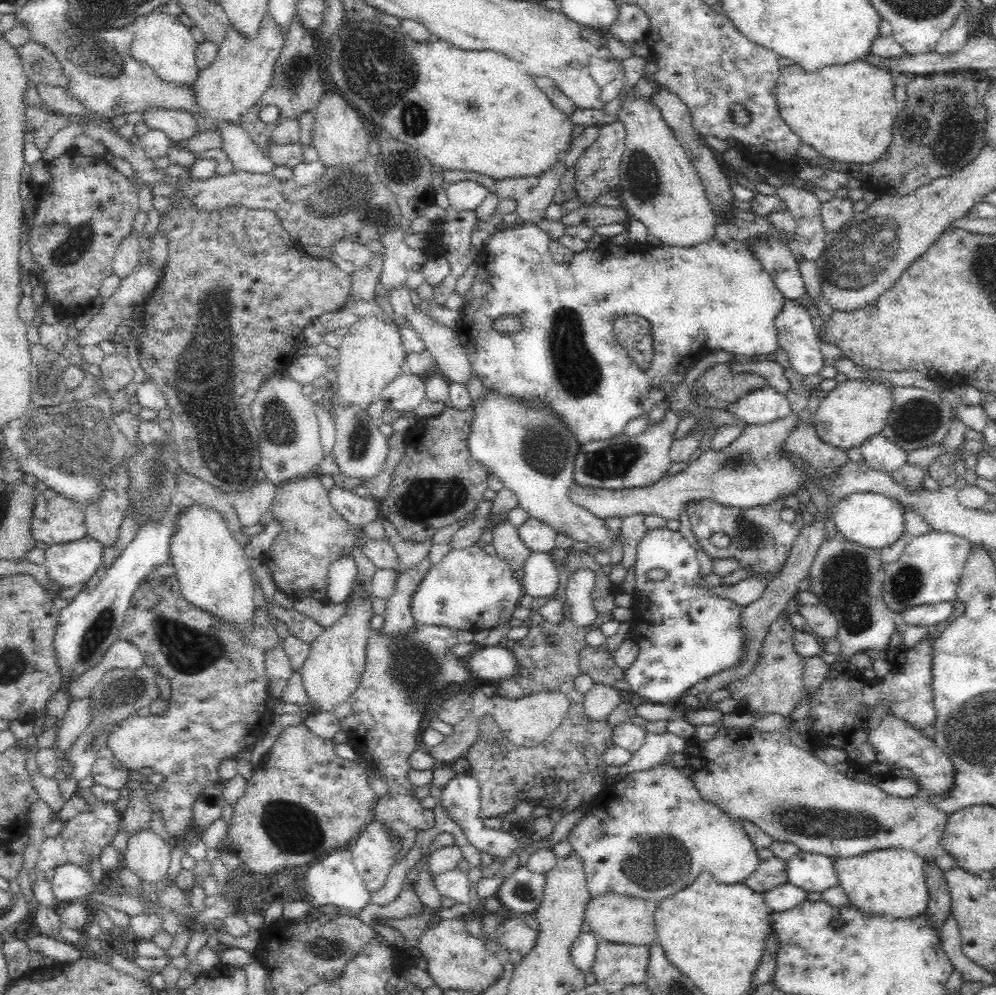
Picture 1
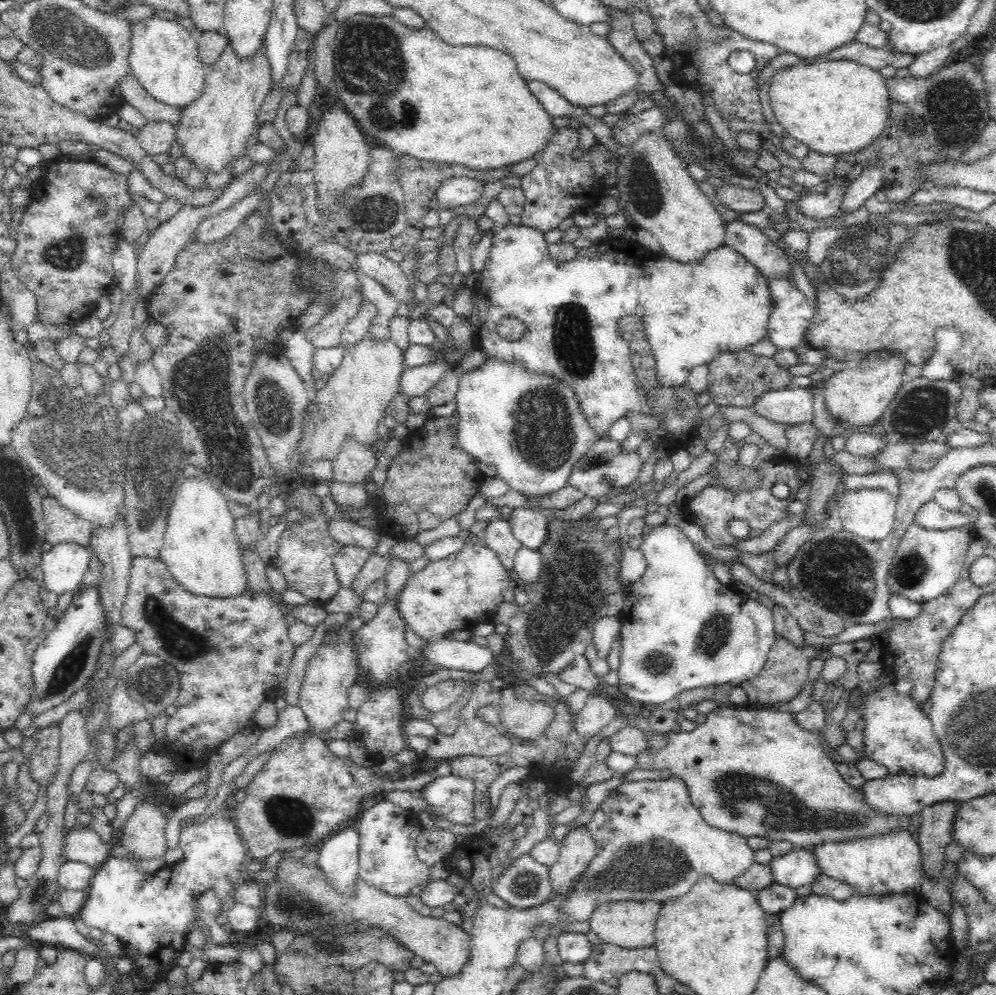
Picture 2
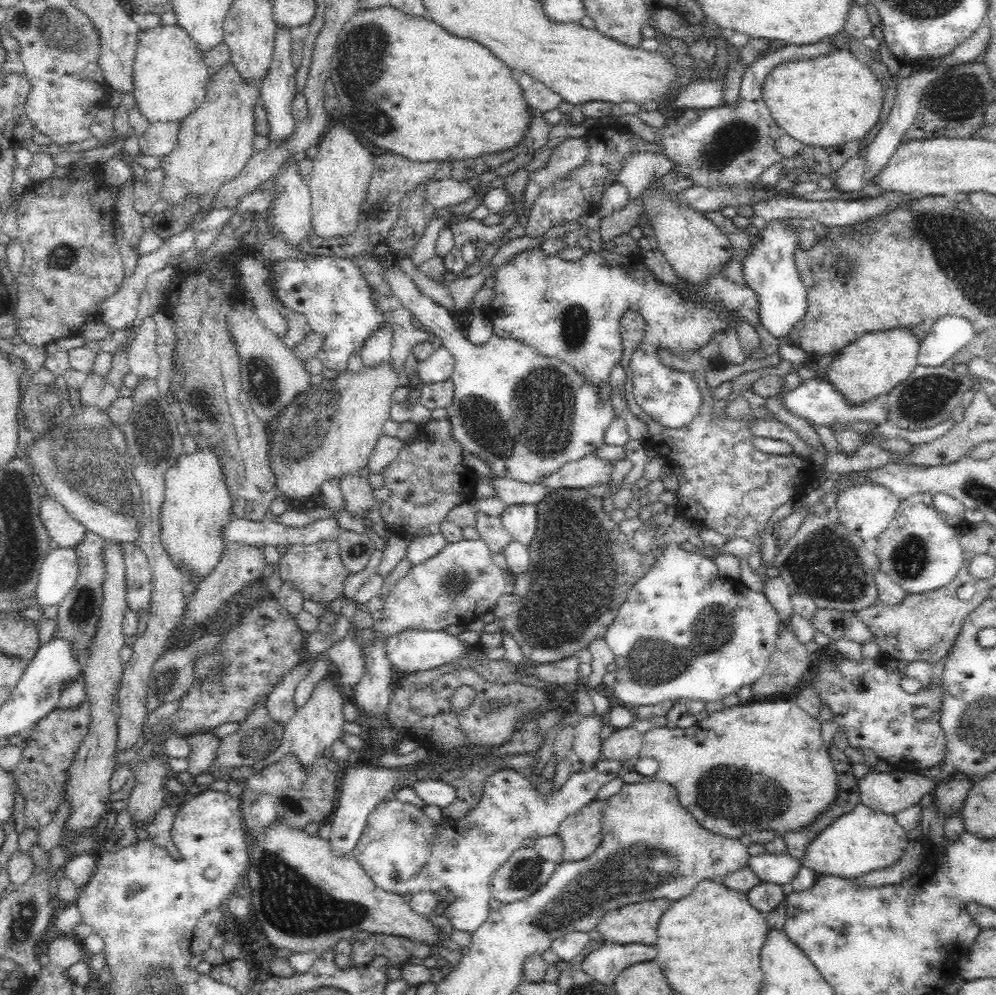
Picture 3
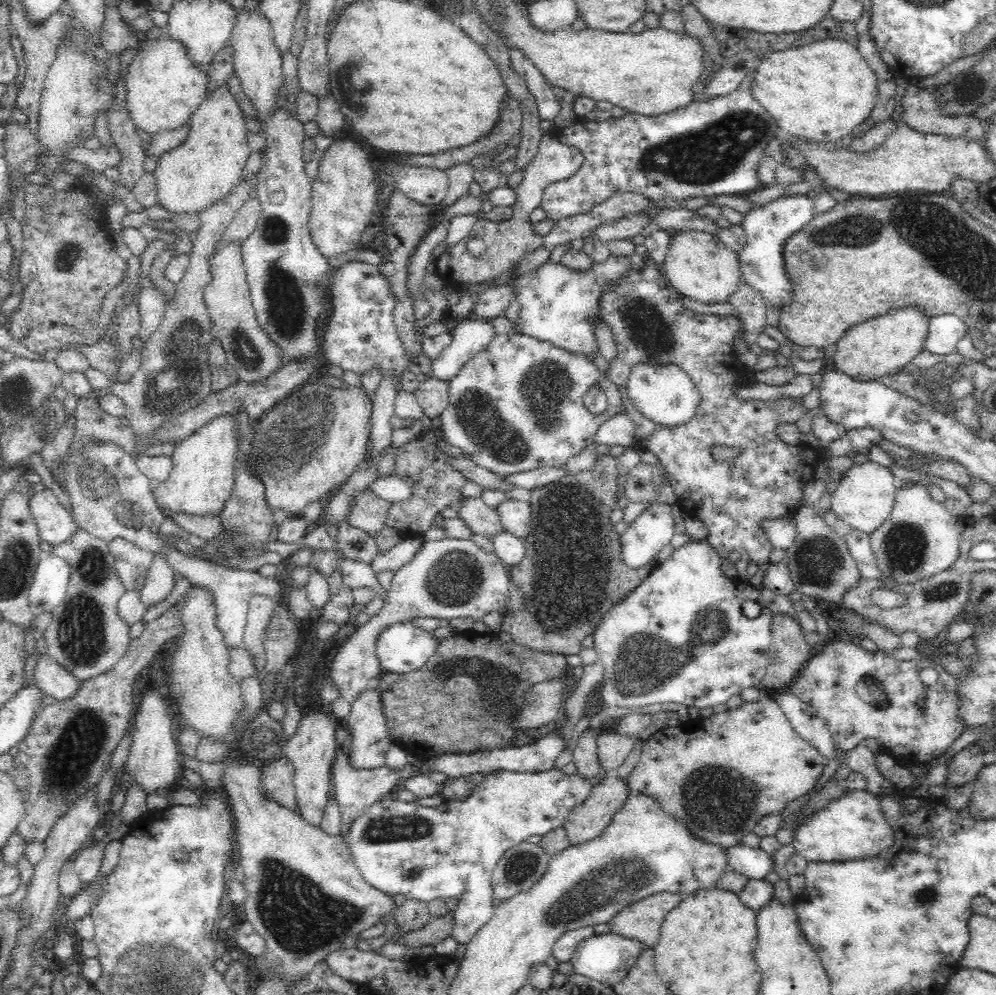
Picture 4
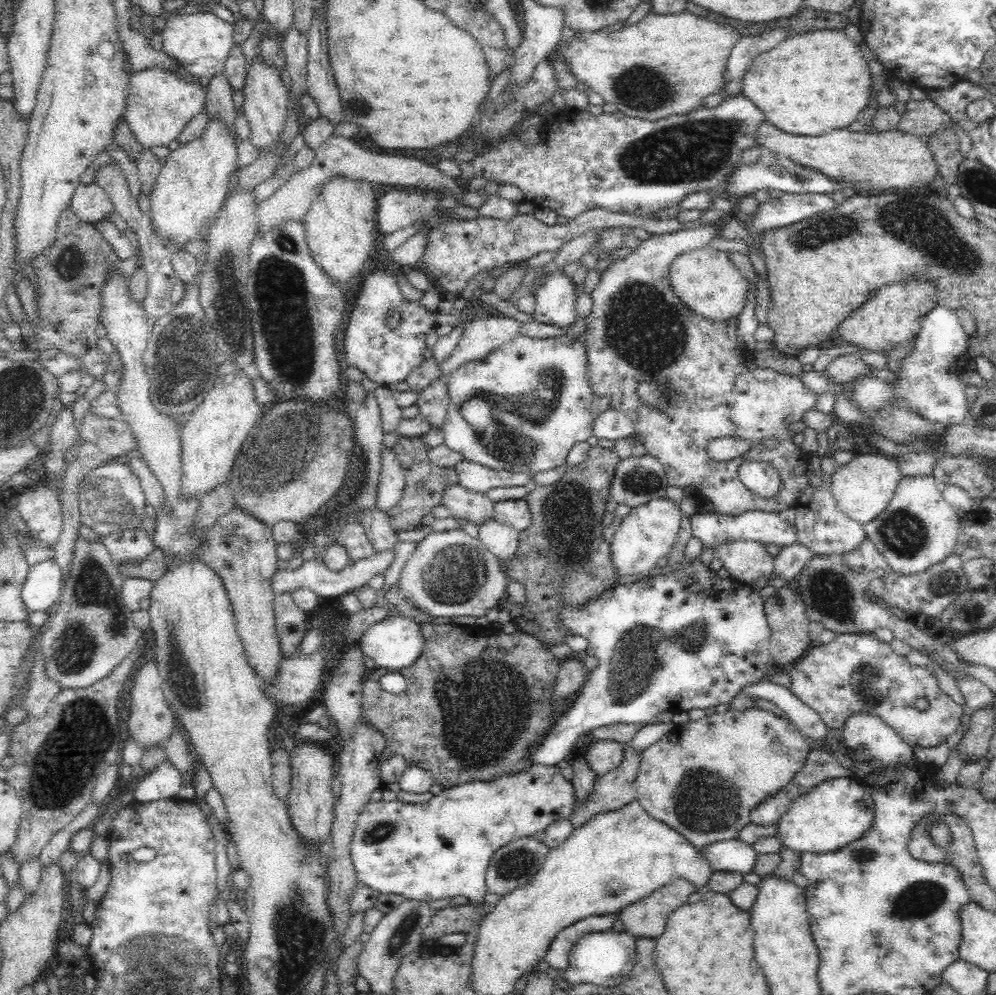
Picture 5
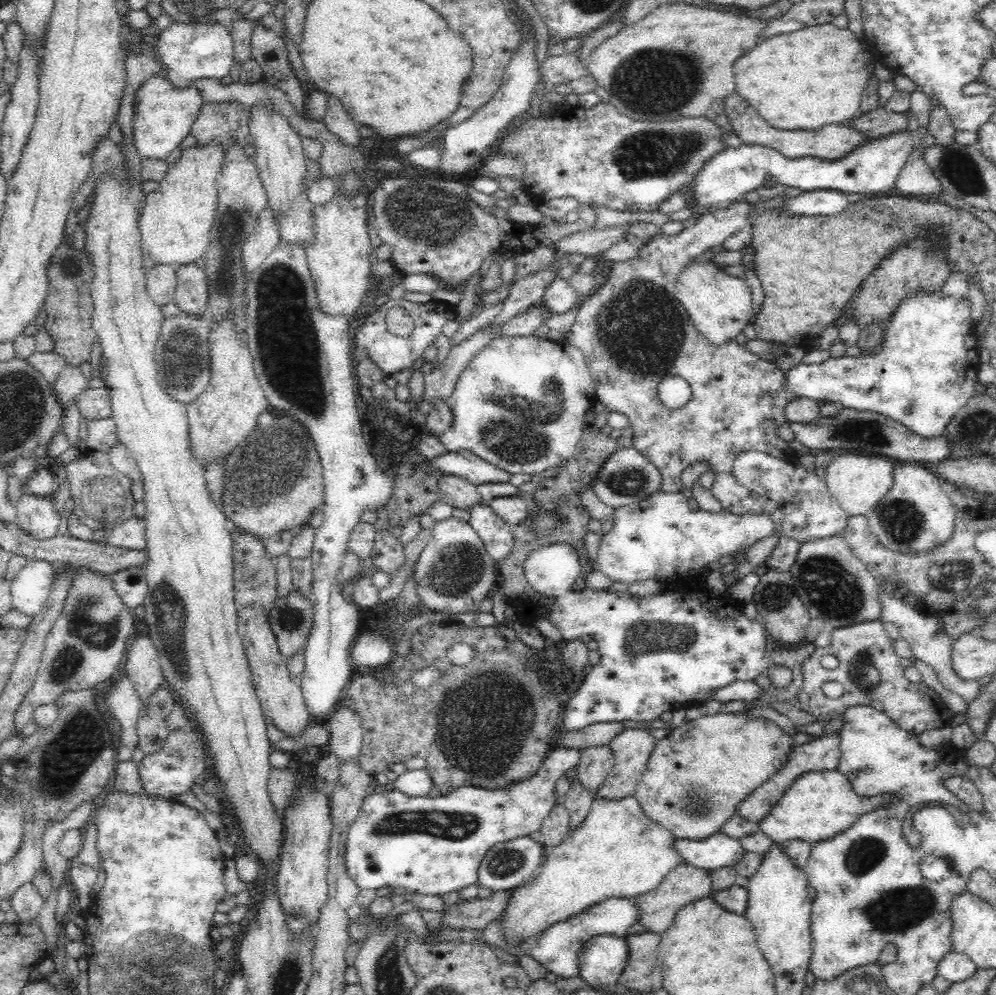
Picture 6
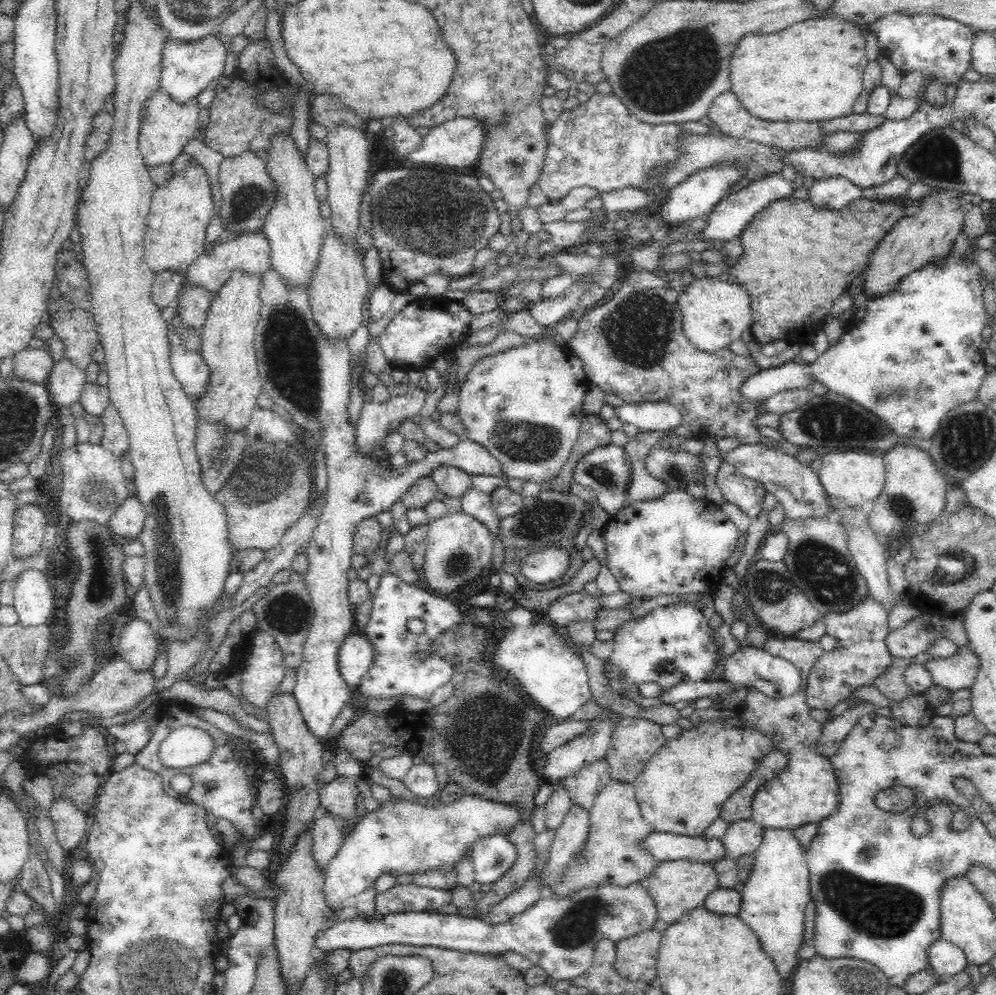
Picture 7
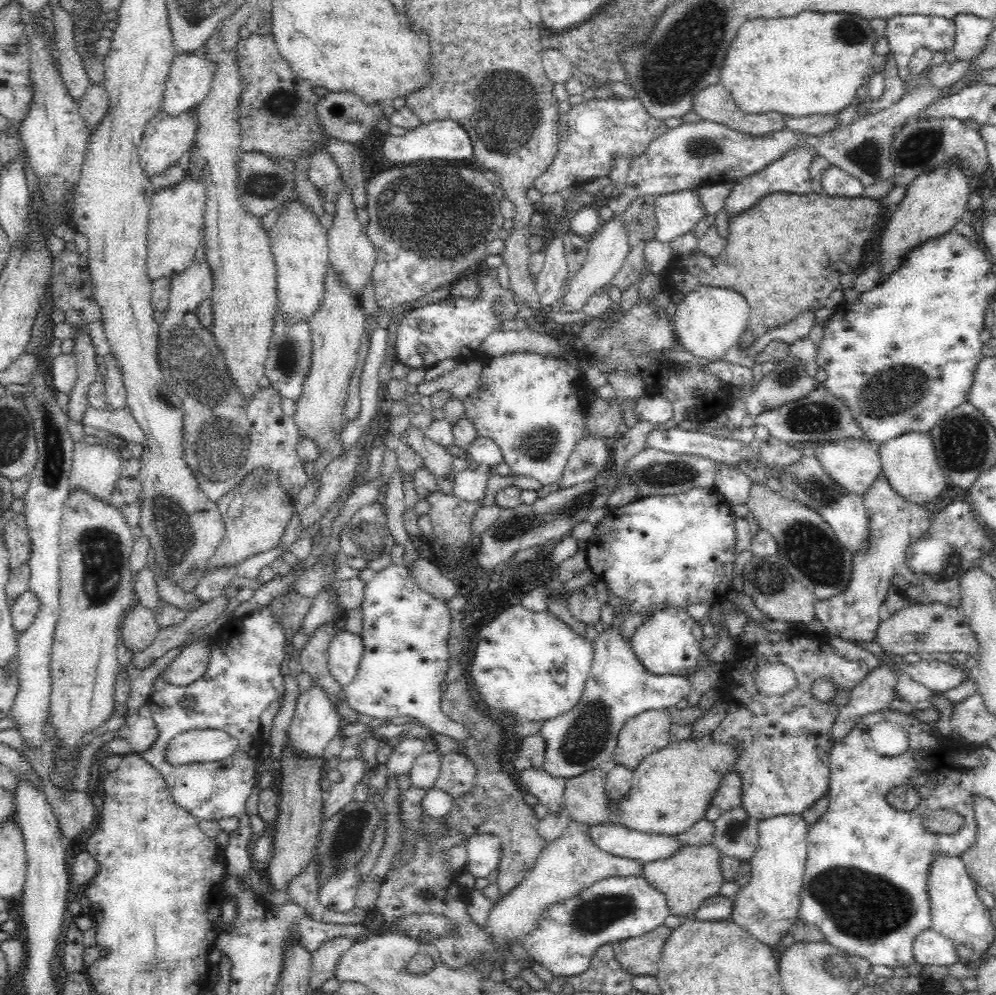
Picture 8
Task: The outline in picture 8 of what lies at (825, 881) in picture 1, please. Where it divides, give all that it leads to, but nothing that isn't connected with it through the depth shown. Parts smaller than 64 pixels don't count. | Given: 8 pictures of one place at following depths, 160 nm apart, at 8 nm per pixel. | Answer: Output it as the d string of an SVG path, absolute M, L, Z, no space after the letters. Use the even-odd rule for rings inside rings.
M616 823L592 825L586 833L598 849L614 856L635 858L644 865L658 858L668 858L683 846L674 835L638 832Z

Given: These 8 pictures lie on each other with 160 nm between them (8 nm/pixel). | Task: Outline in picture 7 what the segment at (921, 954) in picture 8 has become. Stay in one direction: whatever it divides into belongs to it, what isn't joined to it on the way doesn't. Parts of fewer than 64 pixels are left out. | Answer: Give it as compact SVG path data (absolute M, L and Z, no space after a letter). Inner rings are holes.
M942 938L929 945L926 959L935 975L947 978L964 971L968 962L965 953L958 946Z

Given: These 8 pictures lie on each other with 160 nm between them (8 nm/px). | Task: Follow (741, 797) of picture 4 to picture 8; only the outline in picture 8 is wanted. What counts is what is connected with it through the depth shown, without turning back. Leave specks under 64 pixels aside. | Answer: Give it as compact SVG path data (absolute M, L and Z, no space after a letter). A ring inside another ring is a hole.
M710 736L698 740L689 738L680 742L670 741L668 746L646 756L637 766L632 773L632 788L629 788L620 800L607 798L607 773L596 767L565 781L563 808L569 813L572 821L589 826L609 824L612 821L612 824L616 822L626 828L648 834L680 834L704 818L704 810L710 804L718 782L730 770L732 760L736 760L736 751L732 751L732 747L728 745L712 741Z

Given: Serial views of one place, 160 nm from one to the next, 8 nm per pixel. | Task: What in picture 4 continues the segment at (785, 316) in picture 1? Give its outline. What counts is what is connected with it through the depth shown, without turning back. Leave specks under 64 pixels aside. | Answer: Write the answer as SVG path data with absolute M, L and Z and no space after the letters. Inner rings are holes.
M812 193L790 196L778 196L776 200L761 207L754 207L742 214L740 224L746 233L744 249L739 252L741 270L741 285L755 288L761 293L765 303L779 308L788 304L792 296L792 283L788 282L788 275L784 271L784 257L782 244L786 238L799 232L817 213Z

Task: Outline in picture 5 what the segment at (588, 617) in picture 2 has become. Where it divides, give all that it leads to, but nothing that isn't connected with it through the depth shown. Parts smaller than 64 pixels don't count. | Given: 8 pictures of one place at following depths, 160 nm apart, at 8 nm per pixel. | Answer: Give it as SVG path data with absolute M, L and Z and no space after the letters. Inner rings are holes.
M599 445L591 447L588 458L582 464L566 471L561 480L553 485L530 488L525 497L531 513L530 526L518 532L516 552L508 560L502 561L508 581L520 583L524 588L525 600L522 603L516 602L509 593L506 593L499 607L510 612L510 621L520 631L538 637L542 643L562 644L564 638L571 635L560 621L562 606L586 604L588 600L600 596L604 590L614 587L614 582L619 577L610 558L609 541L602 537L602 516L605 515L614 470L620 460L611 449L601 448Z

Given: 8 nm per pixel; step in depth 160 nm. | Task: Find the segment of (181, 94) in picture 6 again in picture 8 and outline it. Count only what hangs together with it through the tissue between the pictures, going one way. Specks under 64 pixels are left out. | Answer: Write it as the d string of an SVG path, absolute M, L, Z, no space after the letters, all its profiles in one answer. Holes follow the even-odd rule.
M195 108L178 116L170 116L162 110L158 111L148 122L138 149L139 165L144 174L150 178L152 175L164 172L170 166L178 164L183 155L194 145L195 134Z

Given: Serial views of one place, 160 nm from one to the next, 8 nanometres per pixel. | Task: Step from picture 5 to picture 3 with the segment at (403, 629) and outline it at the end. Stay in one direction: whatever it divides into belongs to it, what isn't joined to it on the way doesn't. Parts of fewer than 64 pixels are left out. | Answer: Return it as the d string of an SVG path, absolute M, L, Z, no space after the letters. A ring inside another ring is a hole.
M408 629L392 634L384 640L386 657L397 673L413 673L448 664L448 662L464 656L466 648L468 645L461 644L456 635L450 635L443 630Z

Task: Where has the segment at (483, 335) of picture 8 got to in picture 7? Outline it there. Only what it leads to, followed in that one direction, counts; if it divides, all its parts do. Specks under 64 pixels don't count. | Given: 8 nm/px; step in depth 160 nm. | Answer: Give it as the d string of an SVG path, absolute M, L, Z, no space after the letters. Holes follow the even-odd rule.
M445 296L417 299L392 318L380 336L379 346L393 367L421 370L432 365L436 354L444 358L454 354L455 348L469 335L470 322L475 315L462 301Z

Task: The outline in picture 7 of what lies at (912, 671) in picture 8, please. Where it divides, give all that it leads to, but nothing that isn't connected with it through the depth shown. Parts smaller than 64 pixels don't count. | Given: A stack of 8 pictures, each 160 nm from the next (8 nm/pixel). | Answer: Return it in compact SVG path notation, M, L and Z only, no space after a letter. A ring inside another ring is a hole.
M970 646L959 647L952 656L946 658L932 658L925 665L928 673L930 673L930 677L932 677L932 684L949 691L970 688L972 682L976 680L978 672L978 658L976 658L976 653L974 653Z

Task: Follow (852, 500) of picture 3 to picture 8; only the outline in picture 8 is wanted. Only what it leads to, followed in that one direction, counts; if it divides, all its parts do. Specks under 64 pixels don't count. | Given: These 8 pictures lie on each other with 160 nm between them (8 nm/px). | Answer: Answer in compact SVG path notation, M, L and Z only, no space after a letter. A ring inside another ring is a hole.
M847 439L829 441L812 445L816 459L822 464L824 471L846 491L860 496L872 487L872 483L883 473L879 450L873 450L867 439Z

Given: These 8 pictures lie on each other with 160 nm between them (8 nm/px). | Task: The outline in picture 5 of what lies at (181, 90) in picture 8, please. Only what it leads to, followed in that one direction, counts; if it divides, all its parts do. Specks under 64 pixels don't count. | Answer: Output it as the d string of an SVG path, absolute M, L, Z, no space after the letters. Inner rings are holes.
M212 12L176 14L167 17L166 27L162 30L162 49L190 74L214 78L224 73L226 59L235 42L233 36L234 26L220 20Z

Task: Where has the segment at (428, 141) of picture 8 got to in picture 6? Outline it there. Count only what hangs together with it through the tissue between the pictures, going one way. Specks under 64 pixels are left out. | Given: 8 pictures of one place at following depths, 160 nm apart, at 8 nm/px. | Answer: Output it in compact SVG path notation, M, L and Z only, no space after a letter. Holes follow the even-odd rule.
M531 29L523 36L519 51L510 59L504 71L502 86L496 96L468 116L464 122L453 124L444 130L439 143L443 145L437 168L443 172L466 172L474 166L479 166L486 154L498 143L501 132L508 122L518 116L527 114L530 110L531 95L538 82L538 63L536 63L536 36Z

